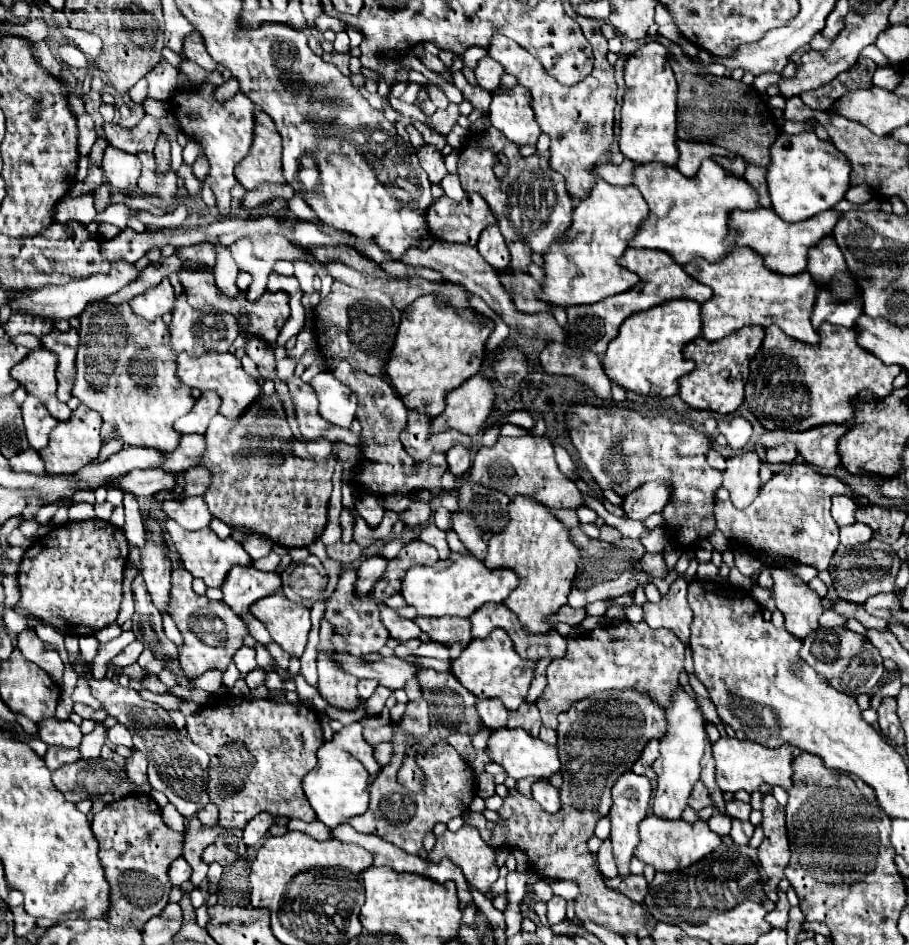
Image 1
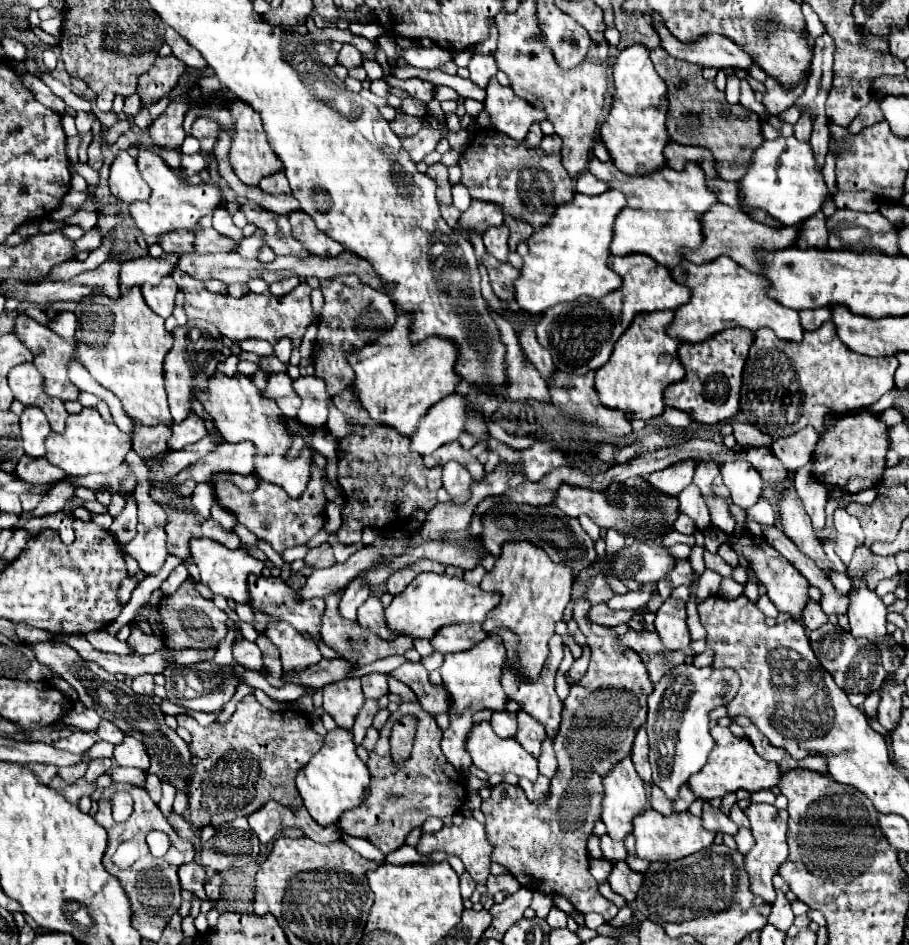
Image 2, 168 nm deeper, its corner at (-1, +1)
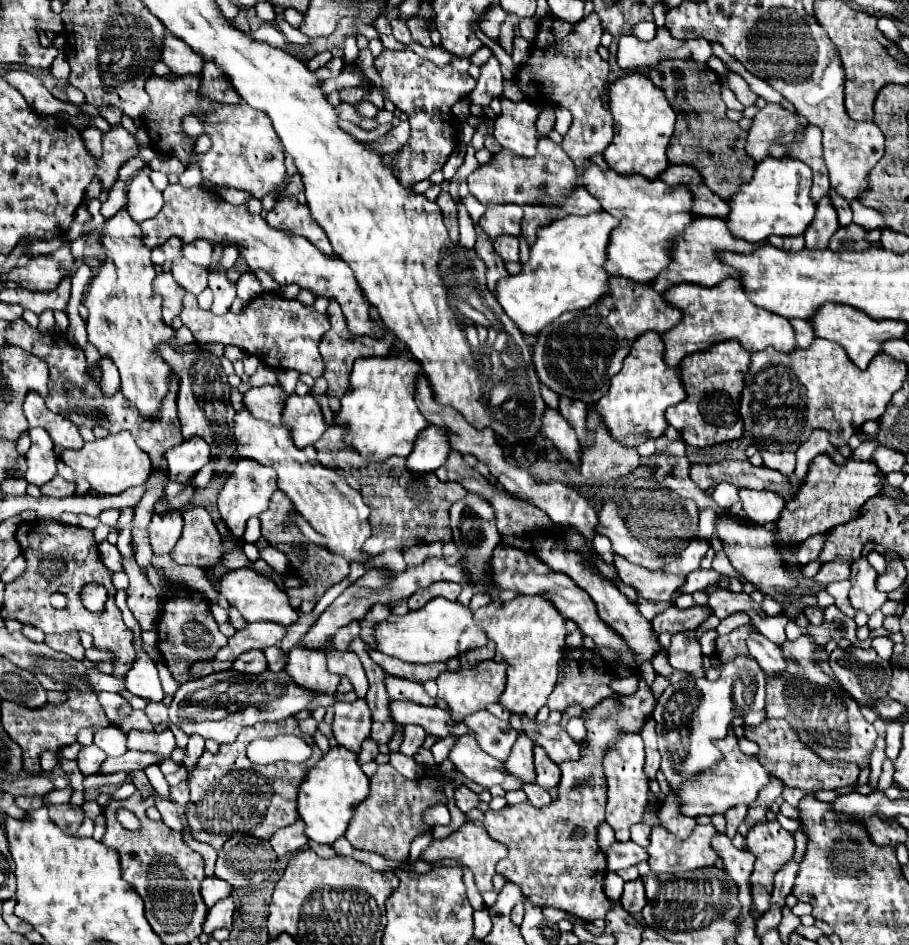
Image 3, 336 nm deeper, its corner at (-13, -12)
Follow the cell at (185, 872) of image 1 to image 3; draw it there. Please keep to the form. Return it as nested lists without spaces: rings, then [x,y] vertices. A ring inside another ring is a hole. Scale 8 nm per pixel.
[[[206,877],[202,881],[202,899],[206,903],[206,907],[210,909],[216,901],[228,897],[232,893],[232,887],[226,881],[220,881],[218,877]]]

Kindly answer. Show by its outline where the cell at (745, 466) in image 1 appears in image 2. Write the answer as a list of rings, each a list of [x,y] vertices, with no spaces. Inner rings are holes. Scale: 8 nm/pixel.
[[[744,460],[726,462],[720,468],[724,484],[730,490],[730,498],[736,506],[748,510],[762,496],[762,478],[760,474]]]

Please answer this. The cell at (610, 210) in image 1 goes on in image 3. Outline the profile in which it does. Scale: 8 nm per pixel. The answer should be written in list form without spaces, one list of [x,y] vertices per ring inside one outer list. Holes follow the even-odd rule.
[[[600,211],[584,217],[568,215],[538,231],[538,239],[530,247],[530,261],[522,265],[518,275],[502,279],[496,289],[498,303],[522,333],[538,335],[562,313],[588,309],[608,293],[608,273],[602,267],[608,259],[608,241],[616,223],[620,219]]]

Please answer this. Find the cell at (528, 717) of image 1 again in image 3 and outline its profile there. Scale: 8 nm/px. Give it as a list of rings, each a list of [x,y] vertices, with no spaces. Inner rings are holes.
[[[534,745],[534,767],[536,767],[536,783],[538,785],[542,785],[544,789],[558,785],[560,767],[550,757],[546,757],[544,749],[540,749],[538,745]]]

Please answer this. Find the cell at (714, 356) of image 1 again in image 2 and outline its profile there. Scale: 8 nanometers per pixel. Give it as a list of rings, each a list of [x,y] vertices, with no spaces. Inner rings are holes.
[[[746,328],[722,330],[704,342],[682,342],[678,348],[678,358],[686,370],[684,378],[664,392],[664,402],[670,408],[678,408],[698,424],[718,424],[730,420],[740,410],[740,386],[742,368],[748,356],[748,348],[754,334]]]

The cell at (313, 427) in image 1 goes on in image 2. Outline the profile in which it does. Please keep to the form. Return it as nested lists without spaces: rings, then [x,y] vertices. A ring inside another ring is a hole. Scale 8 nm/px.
[[[278,372],[278,374],[268,374],[266,378],[266,388],[262,390],[262,396],[266,398],[272,398],[280,410],[294,418],[298,408],[300,408],[300,398],[296,396],[296,392],[292,392],[292,380],[286,372]]]

